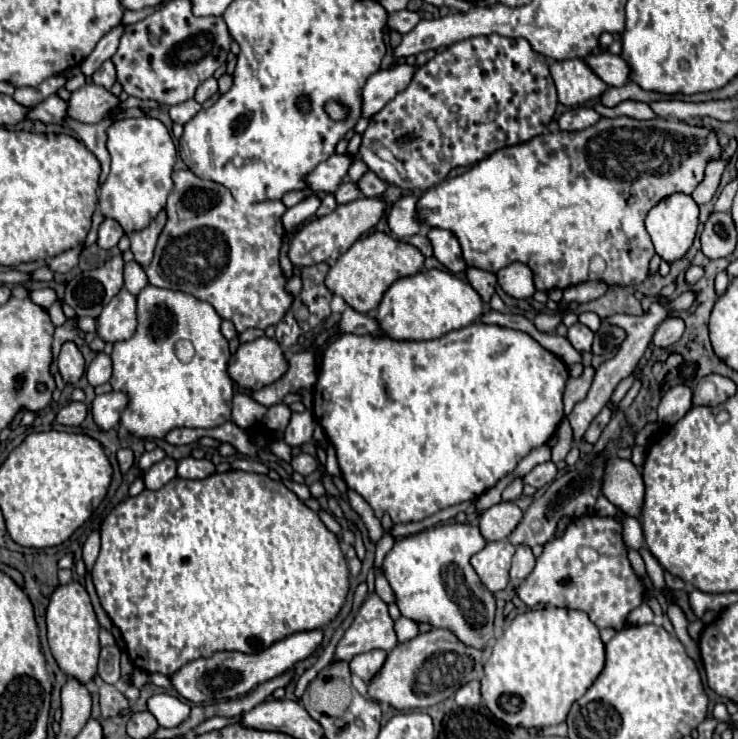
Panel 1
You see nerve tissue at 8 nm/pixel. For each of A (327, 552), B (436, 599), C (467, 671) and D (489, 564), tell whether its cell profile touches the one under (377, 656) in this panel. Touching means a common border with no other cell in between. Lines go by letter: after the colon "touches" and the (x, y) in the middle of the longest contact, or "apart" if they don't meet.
A: apart
B: apart
C: touches (378, 670)
D: apart

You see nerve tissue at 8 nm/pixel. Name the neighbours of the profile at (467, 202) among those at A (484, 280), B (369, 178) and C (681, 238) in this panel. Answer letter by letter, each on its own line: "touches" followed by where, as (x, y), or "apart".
A: touches (481, 269)
B: apart
C: touches (650, 209)

